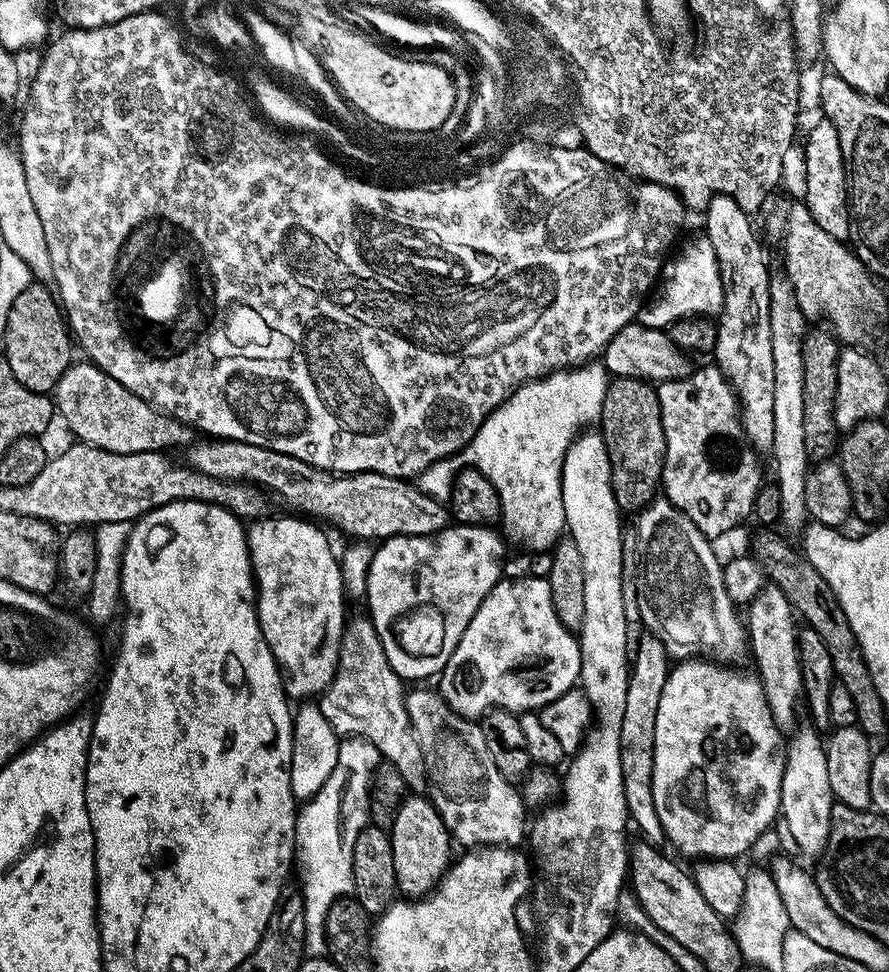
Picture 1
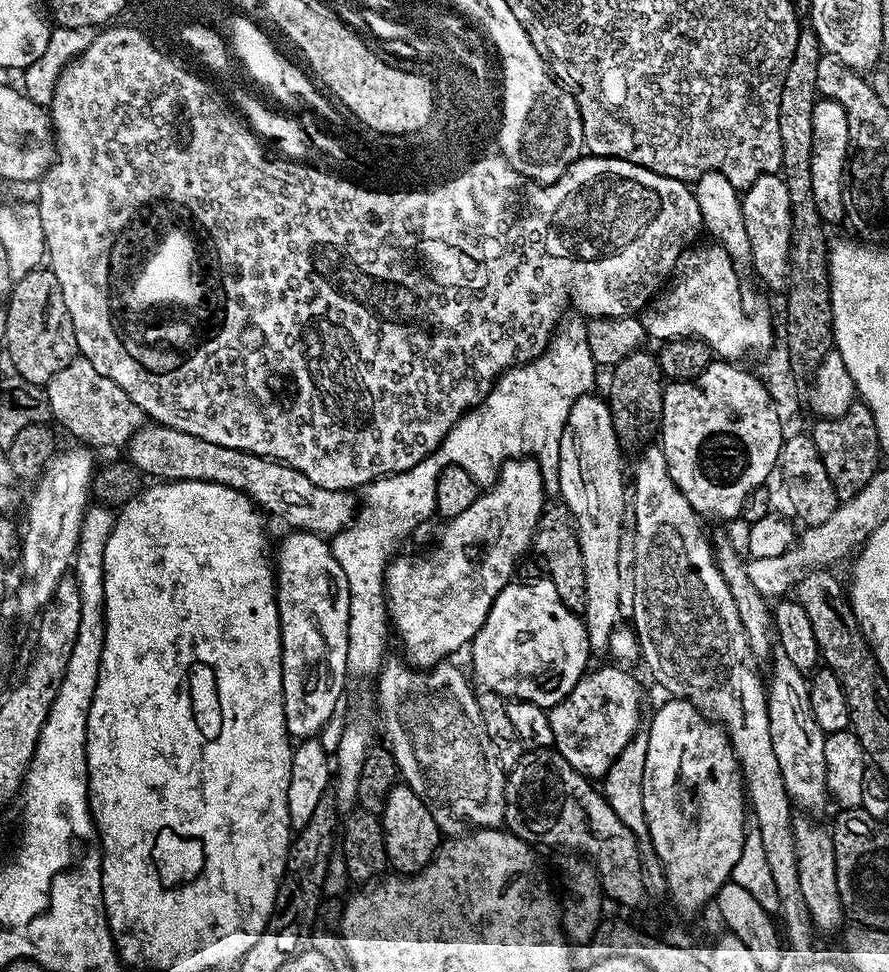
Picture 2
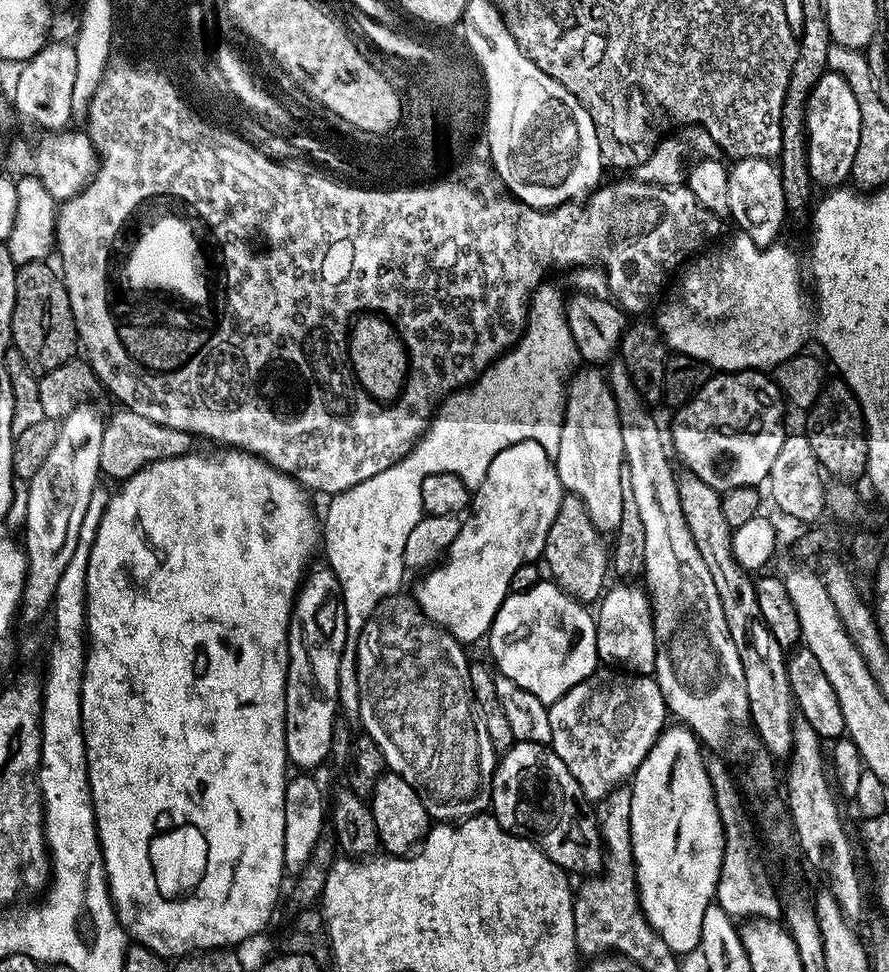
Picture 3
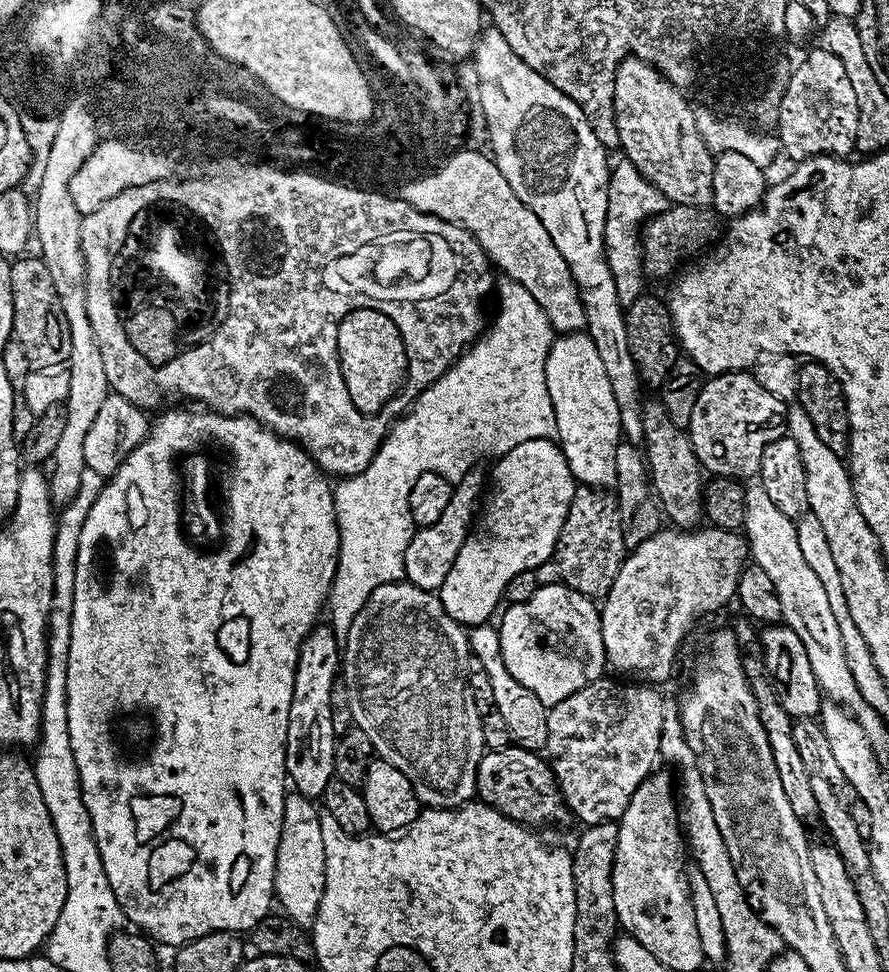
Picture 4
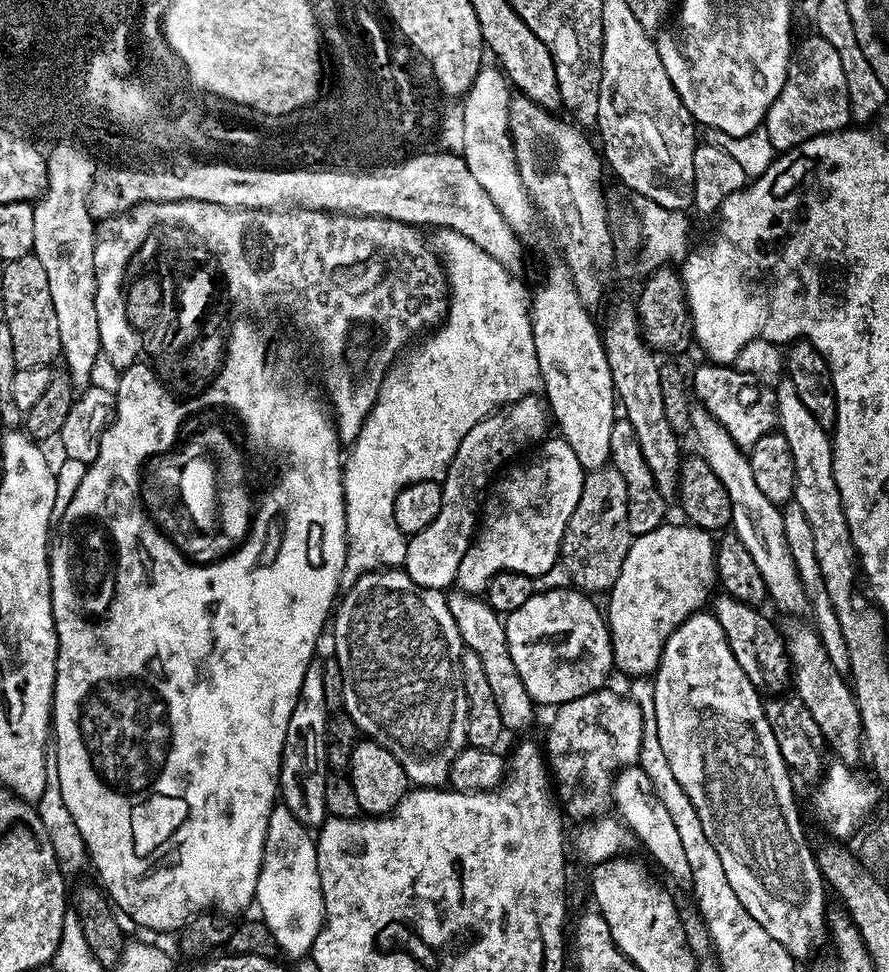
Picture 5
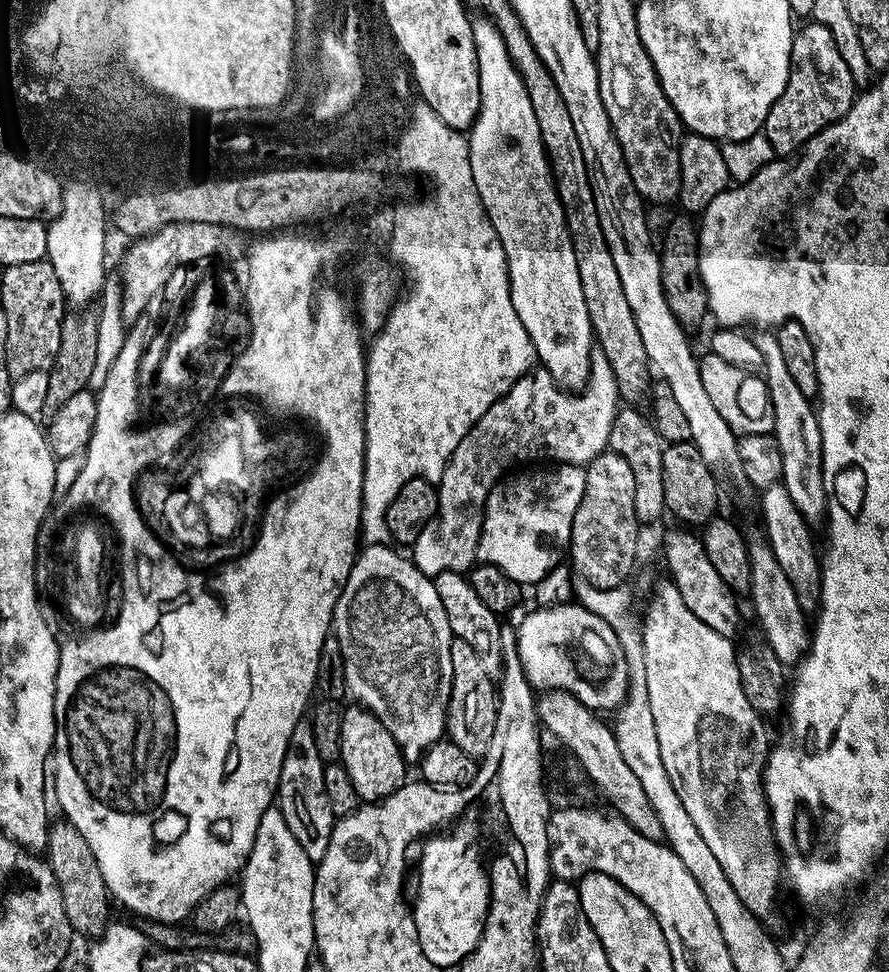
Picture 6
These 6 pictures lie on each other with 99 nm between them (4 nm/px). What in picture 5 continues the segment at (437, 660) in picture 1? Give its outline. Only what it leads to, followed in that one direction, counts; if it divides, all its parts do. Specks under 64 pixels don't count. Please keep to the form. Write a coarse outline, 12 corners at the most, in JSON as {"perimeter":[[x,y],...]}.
{"perimeter":[[564,439],[491,481],[455,587],[539,578],[586,469]]}

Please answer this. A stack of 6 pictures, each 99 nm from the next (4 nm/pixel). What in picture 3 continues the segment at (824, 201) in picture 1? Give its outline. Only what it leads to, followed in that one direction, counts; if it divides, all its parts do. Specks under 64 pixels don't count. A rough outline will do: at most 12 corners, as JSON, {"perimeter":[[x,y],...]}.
{"perimeter":[[839,72],[804,101],[813,185],[851,177],[862,110]]}

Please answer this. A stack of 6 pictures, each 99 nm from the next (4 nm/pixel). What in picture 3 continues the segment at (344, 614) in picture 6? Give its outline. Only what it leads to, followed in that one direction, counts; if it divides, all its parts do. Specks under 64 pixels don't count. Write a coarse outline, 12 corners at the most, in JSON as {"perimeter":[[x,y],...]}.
{"perimeter":[[387,596],[356,654],[361,729],[429,817],[477,815],[465,645]]}

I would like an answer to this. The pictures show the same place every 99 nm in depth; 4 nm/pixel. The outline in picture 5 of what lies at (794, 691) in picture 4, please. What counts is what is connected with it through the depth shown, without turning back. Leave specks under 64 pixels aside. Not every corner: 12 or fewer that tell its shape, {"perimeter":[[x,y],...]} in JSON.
{"perimeter":[[717,595],[713,615],[746,678],[783,695],[792,671],[779,627]]}

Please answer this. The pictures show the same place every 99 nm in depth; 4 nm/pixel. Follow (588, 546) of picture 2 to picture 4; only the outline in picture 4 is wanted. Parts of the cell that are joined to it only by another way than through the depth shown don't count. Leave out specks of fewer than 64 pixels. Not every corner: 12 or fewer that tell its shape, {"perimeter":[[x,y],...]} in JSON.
{"perimeter":[[587,331],[544,369],[573,480],[615,485],[620,411]]}

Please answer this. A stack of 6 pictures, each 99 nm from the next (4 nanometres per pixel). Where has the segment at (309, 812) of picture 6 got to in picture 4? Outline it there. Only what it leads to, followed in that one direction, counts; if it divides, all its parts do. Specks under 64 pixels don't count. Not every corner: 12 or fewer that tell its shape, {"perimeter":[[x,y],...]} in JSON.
{"perimeter":[[333,629],[300,641],[284,739],[295,791],[323,797],[337,737]]}

